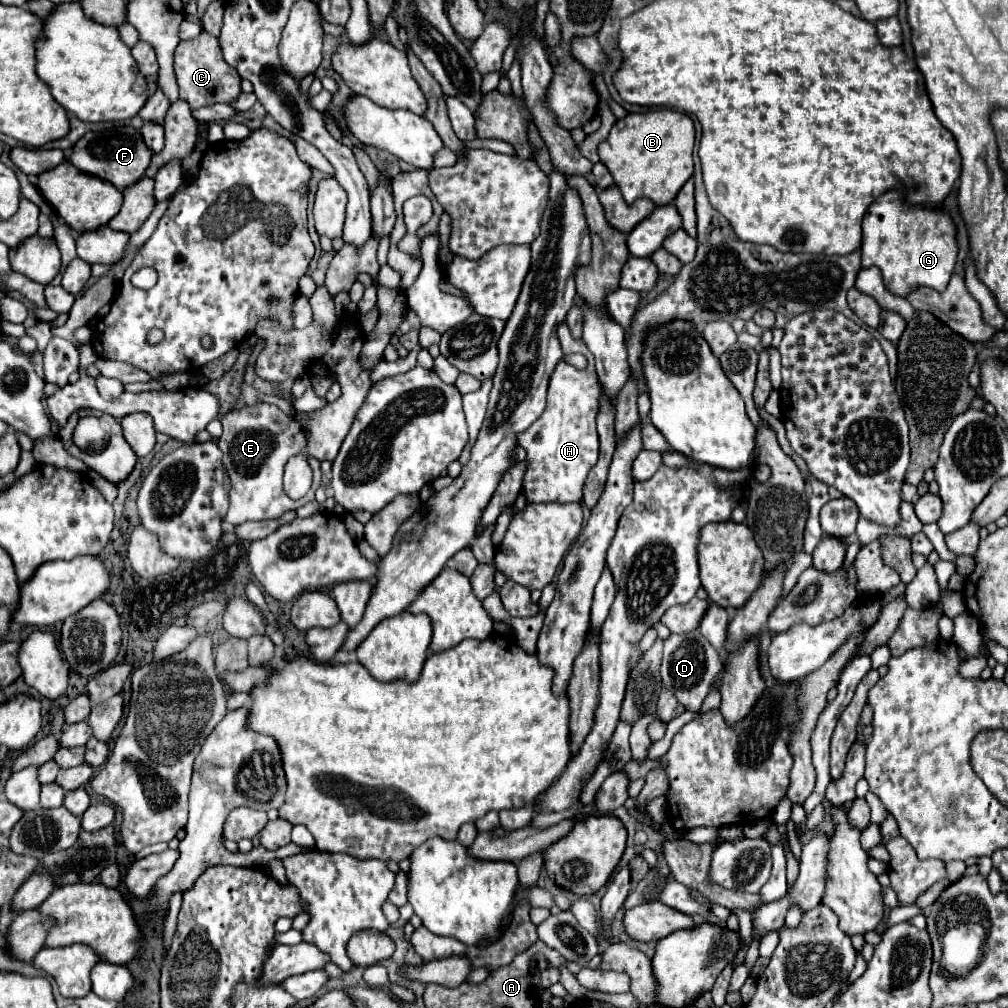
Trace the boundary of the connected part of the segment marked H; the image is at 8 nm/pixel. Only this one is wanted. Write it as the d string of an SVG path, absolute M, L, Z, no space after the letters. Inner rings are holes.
M560 323L556 337L562 345L562 353L582 353L588 359L586 369L576 369L564 359L558 361L550 375L546 409L540 419L536 419L526 431L516 435L516 443L526 449L526 471L522 477L522 493L528 503L578 503L582 501L582 485L588 471L598 461L598 433L596 433L596 413L600 383L594 371L594 357L584 345L584 341L574 341L570 337L568 325ZM540 435L536 441L534 437Z

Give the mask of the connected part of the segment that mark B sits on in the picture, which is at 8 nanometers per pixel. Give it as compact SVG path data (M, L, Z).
M662 109L630 113L624 119L618 119L608 139L598 145L598 155L612 173L614 183L628 205L640 197L648 197L656 205L668 205L692 177L692 149L694 121L686 113Z

